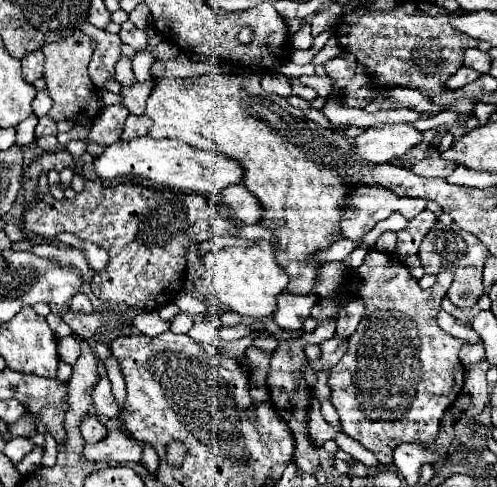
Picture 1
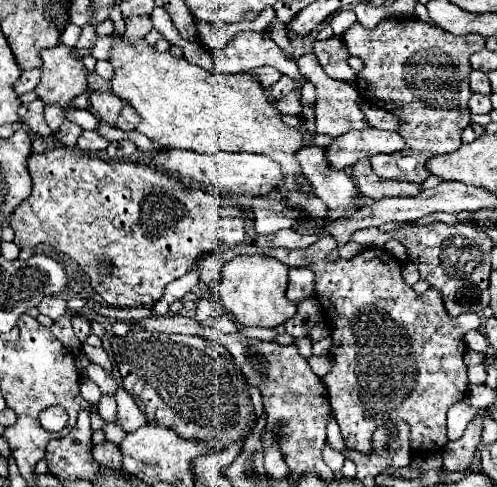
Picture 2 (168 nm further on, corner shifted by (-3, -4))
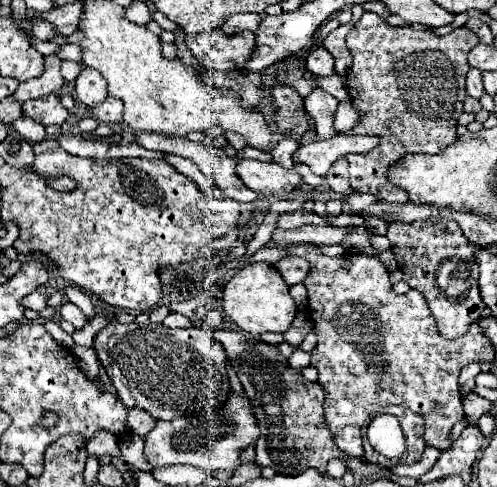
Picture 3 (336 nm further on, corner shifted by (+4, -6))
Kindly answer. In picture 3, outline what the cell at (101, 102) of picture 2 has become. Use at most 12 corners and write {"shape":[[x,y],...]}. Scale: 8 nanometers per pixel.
{"shape":[[85,68],[75,96],[87,108],[107,100],[103,76]]}

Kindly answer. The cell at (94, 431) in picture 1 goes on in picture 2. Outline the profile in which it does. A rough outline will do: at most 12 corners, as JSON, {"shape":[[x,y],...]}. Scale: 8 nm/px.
{"shape":[[112,442],[92,448],[96,462],[122,470],[122,452]]}

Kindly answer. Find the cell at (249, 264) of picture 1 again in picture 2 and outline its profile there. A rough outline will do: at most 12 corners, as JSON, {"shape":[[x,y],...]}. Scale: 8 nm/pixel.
{"shape":[[236,256],[218,294],[242,326],[278,328],[296,314],[288,266]]}

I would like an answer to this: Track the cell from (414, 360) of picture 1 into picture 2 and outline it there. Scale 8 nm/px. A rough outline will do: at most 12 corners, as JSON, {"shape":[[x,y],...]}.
{"shape":[[382,248],[206,252],[200,280],[264,254],[316,274],[332,328],[322,378],[350,450],[390,414],[440,450],[468,388],[464,334]]}

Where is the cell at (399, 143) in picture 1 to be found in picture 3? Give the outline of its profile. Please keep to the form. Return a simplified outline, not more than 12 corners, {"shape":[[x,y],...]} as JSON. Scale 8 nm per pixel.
{"shape":[[337,134],[301,144],[293,160],[325,176],[337,158],[365,154],[377,136]]}

